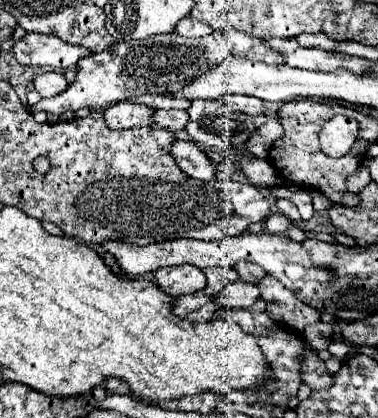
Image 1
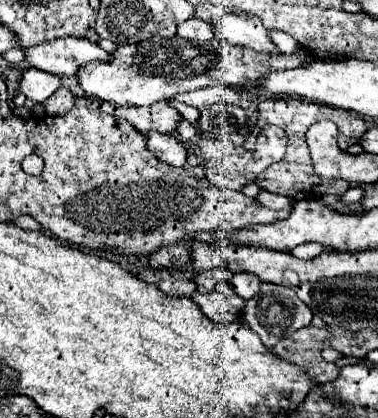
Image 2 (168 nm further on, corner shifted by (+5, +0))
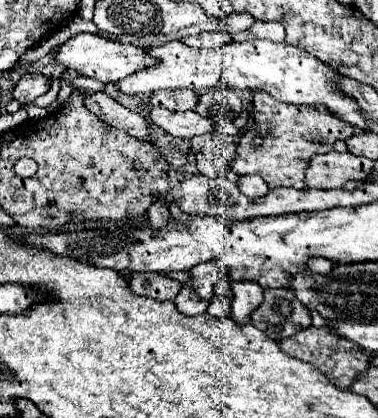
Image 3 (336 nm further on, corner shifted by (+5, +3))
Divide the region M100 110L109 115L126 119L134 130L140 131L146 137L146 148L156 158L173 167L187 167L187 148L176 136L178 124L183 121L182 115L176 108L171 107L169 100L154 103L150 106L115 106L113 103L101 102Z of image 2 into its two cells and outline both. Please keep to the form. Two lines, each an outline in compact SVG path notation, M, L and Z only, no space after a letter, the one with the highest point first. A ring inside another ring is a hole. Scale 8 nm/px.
M169 100L141 107L115 106L113 103L101 102L100 110L103 113L126 119L134 130L143 134L148 131L176 134L178 124L183 121L182 115L176 108L171 107Z
M148 131L143 135L146 137L146 148L160 161L173 167L187 167L187 148L176 134Z

